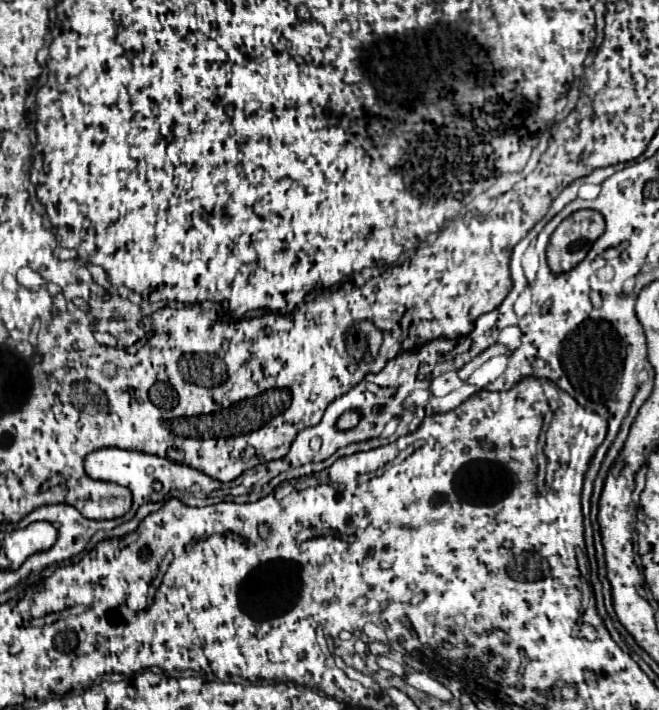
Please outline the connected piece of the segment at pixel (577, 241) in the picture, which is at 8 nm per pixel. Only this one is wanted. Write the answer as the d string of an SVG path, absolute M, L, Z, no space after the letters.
M578 210L568 216L550 236L546 258L554 274L576 268L604 232L604 218L594 210Z

